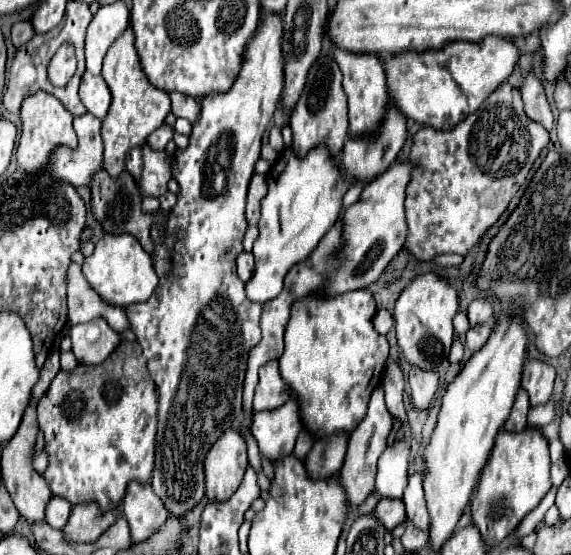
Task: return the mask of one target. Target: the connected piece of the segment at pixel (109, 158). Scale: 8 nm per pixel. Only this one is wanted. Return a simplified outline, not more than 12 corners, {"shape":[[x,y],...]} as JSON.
{"shape":[[134,34],[110,46],[102,76],[104,170],[118,178],[130,150],[170,112],[140,66]]}

